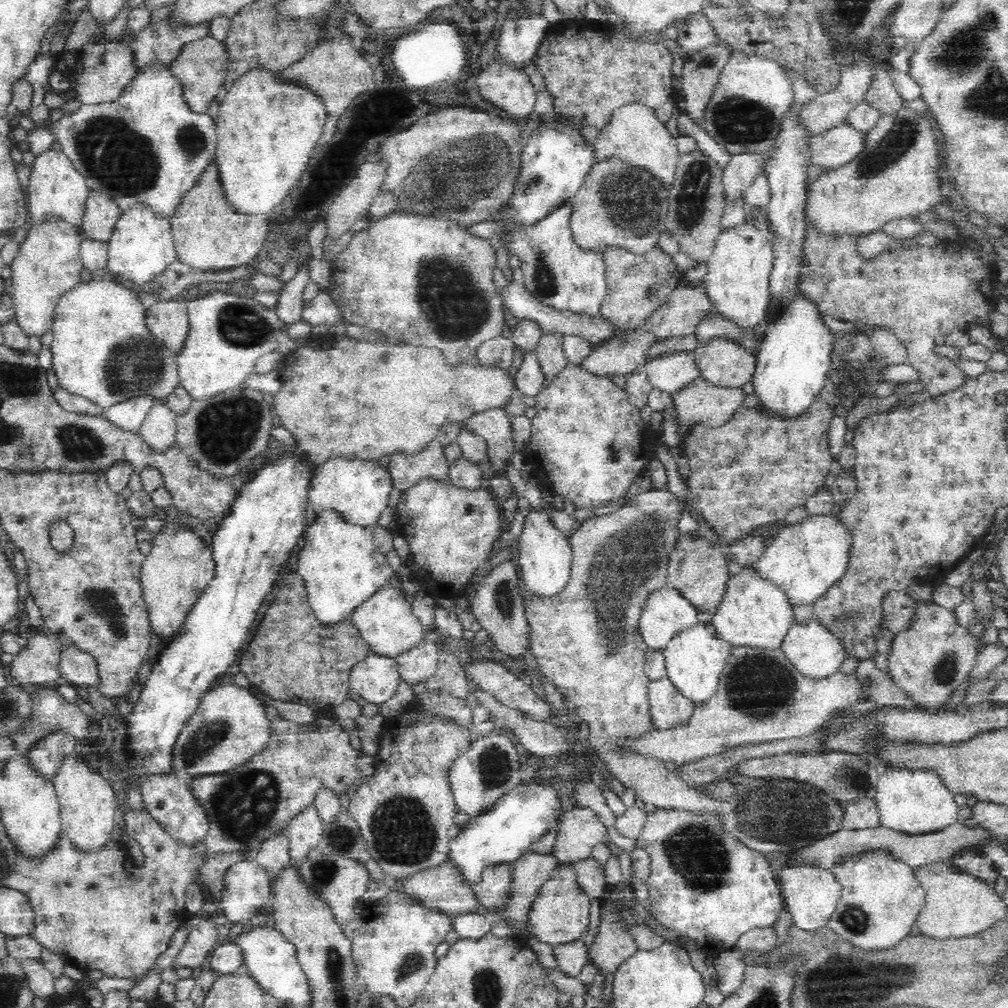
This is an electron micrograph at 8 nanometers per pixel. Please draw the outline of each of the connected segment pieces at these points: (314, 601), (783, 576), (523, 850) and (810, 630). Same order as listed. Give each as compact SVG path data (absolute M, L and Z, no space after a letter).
M322 509L312 522L305 524L301 534L304 546L298 552L296 572L303 578L307 601L322 623L335 625L347 619L354 607L397 575L388 566L386 555L376 548L374 525L346 521L338 509Z
M809 514L799 523L786 524L786 526L782 527L776 533L776 536L769 541L769 544L754 565L756 565L756 569L758 569L758 573L762 577L768 577L770 581L780 585L788 593L792 605L812 605L819 596L826 594L831 586L834 586L846 574L852 542L854 542L852 529L848 529L842 523L842 519L838 517L838 514Z
M530 782L508 790L490 810L471 818L450 842L450 859L462 869L466 881L475 886L481 870L499 862L513 863L529 852L529 848L548 830L557 828L563 815L562 793L554 783Z
M813 616L810 622L794 621L783 638L781 650L798 671L811 678L828 678L834 671L840 670L847 658L844 641L818 621L816 616Z

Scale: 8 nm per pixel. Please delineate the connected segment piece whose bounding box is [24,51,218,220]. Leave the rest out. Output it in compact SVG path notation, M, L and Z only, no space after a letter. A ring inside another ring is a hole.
M38 52L27 66L25 79L33 86L33 95L29 106L31 125L46 126L55 140L68 155L73 166L81 172L90 190L106 192L116 200L120 211L128 210L134 204L147 204L161 216L171 220L178 208L182 196L196 184L200 174L204 174L208 163L214 159L217 151L217 124L206 111L193 111L184 99L184 85L180 78L172 73L170 66L160 59L152 59L132 77L117 99L98 104L81 104L76 112L64 114L58 120L52 120L50 107L42 102L44 74L57 66L59 55Z

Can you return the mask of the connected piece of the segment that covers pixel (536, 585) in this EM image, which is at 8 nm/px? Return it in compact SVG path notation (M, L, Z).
M530 510L525 517L522 533L517 540L518 562L522 585L538 595L557 593L569 578L572 553L569 550L568 534L558 530L552 516L544 510Z

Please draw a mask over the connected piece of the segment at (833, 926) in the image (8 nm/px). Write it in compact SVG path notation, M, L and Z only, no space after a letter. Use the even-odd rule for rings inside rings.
M868 850L858 854L844 855L831 868L836 880L842 885L835 911L829 918L830 928L842 941L864 951L894 948L907 938L914 926L920 909L925 905L925 888L918 882L914 869L897 859L889 850Z

